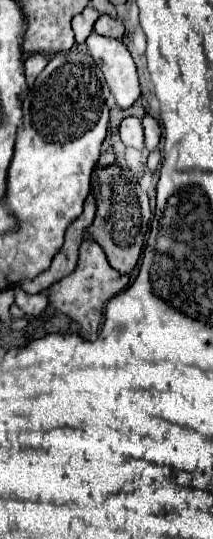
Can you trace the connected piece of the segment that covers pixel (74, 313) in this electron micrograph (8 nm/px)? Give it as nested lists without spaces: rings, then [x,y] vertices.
[[[85,239],[81,243],[81,247],[79,247],[79,261],[77,261],[75,271],[71,275],[63,277],[61,281],[53,283],[47,289],[47,297],[49,297],[49,303],[53,305],[53,309],[61,311],[63,315],[67,315],[69,319],[73,319],[75,323],[81,325],[79,335],[83,339],[87,339],[89,337],[89,331],[95,331],[99,327],[99,321],[101,321],[101,313],[103,313],[105,303],[111,297],[115,297],[117,293],[121,293],[127,285],[129,285],[129,277],[117,273],[107,263],[103,249],[95,241]]]

